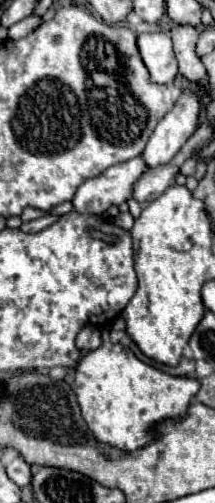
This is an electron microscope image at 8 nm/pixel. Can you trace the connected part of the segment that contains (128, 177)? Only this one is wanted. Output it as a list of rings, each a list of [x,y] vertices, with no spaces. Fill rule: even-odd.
[[[143,157],[119,163],[103,171],[99,177],[85,181],[75,193],[75,211],[103,215],[111,205],[121,205],[133,195],[133,185],[147,171]]]

